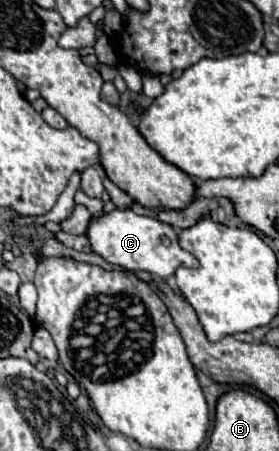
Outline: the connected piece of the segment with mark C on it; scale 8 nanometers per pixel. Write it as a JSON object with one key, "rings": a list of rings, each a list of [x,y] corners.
{"rings":[[[112,210],[100,218],[92,218],[88,222],[86,232],[92,250],[100,254],[106,262],[118,264],[132,272],[150,272],[160,278],[170,278],[178,266],[198,266],[198,260],[180,248],[178,236],[170,224],[158,222],[150,216],[138,216],[132,210]]]}

